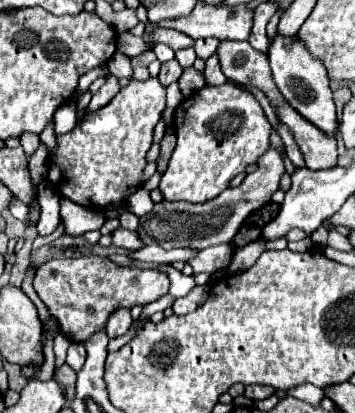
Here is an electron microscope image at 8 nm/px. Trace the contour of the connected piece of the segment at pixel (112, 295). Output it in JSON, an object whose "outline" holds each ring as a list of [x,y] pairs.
{"outline":[[[107,257],[51,259],[43,263],[33,279],[33,287],[49,313],[59,321],[61,333],[71,341],[85,341],[95,329],[101,329],[111,311],[117,307],[147,305],[163,297],[169,289],[169,277],[159,271],[119,267]]]}

